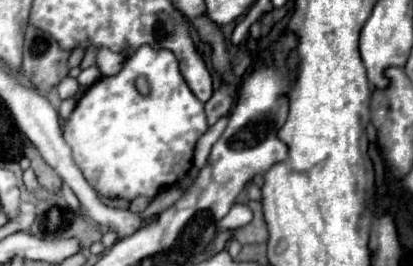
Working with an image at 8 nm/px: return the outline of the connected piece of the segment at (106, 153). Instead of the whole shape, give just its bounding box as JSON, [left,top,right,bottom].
[63,45,209,201]

